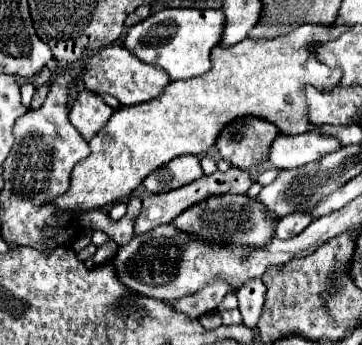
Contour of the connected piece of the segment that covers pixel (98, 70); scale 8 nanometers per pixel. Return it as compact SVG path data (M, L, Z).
M111 45L97 51L89 61L83 73L83 81L89 91L99 95L113 95L121 105L137 105L149 99L155 99L163 93L163 89L171 83L171 77L163 67L155 67L151 63L143 63L123 45Z

